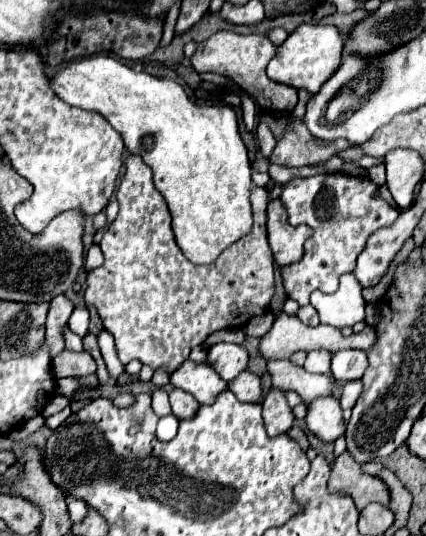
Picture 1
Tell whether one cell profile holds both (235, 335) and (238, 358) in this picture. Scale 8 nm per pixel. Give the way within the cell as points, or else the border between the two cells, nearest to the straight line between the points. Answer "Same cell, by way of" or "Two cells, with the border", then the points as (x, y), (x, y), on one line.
Two cells, with the border (208, 348), (213, 347), (214, 345), (216, 345), (216, 343), (221, 342), (234, 342), (237, 344), (242, 344)

